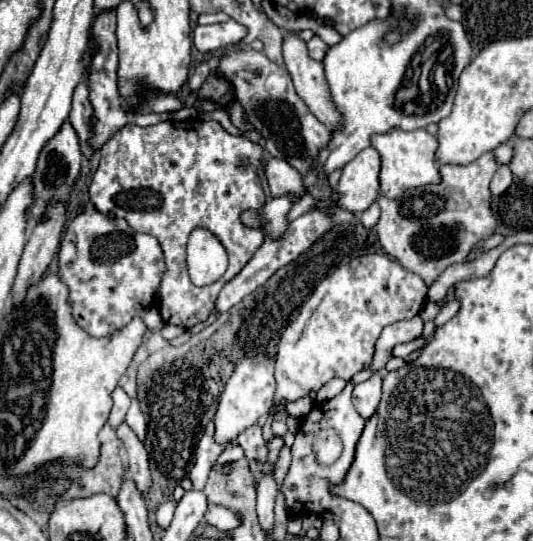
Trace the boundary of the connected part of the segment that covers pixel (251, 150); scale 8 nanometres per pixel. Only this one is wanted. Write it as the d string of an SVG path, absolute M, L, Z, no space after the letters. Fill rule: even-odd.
M201 120L195 128L181 128L177 122L159 122L145 128L127 124L101 146L99 154L101 162L89 186L95 208L125 218L137 232L159 238L165 252L167 272L159 286L161 318L185 330L207 320L215 312L213 302L217 302L221 286L235 278L263 244L257 230L241 226L241 210L257 210L265 202L257 178L263 148L229 134L215 120ZM197 226L207 226L229 254L229 268L223 278L201 288L191 286L185 264L187 236Z

